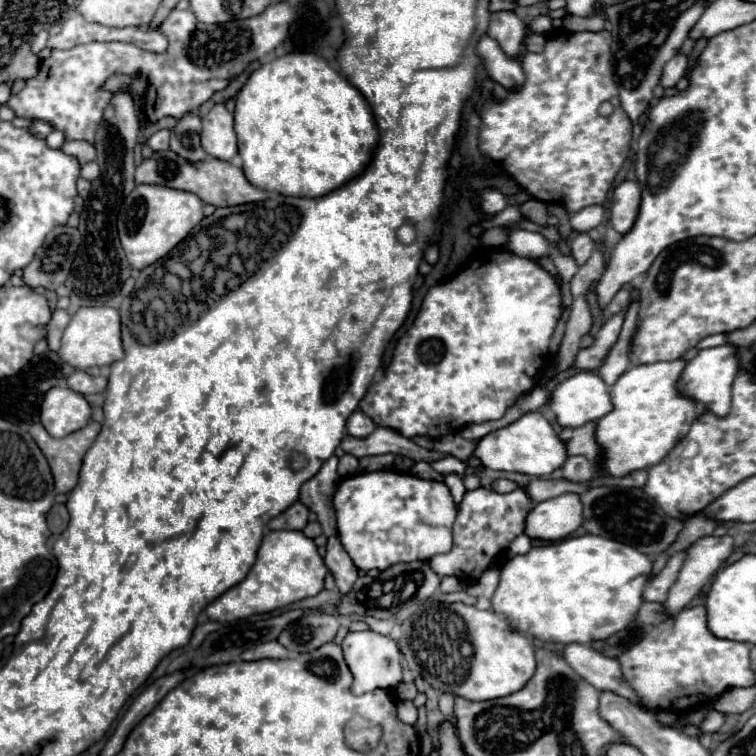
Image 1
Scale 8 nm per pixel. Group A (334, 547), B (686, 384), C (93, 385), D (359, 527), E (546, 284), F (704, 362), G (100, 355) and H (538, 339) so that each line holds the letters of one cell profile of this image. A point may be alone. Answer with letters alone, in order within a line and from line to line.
A
B F
C
D
E H
G

